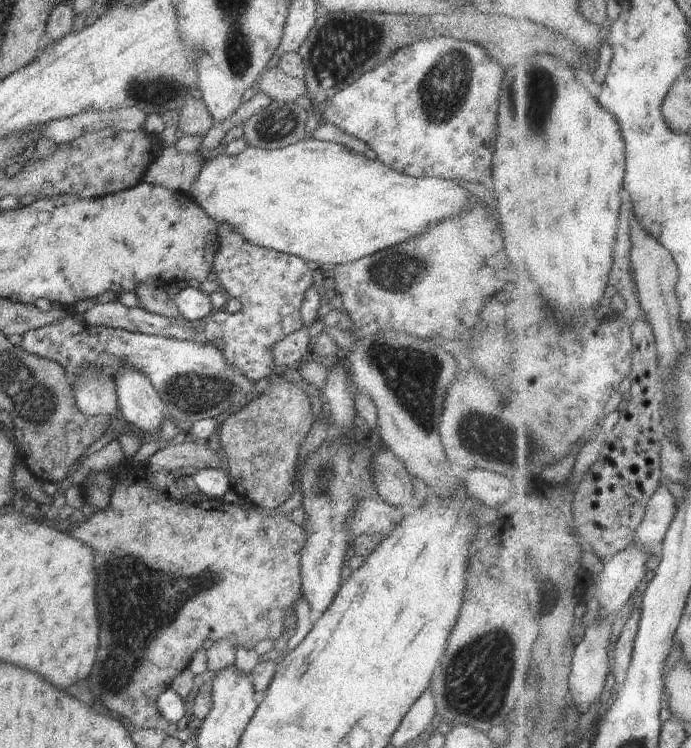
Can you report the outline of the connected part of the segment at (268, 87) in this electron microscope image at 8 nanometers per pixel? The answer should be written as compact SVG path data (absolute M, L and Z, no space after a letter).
M278 66L262 72L257 79L256 89L273 101L296 102L298 98L308 95L304 80L288 76Z

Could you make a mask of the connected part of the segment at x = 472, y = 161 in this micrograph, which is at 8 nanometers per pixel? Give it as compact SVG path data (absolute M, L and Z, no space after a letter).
M434 36L413 45L397 50L392 58L388 58L384 64L378 65L370 72L367 72L356 80L354 84L347 86L337 92L327 105L319 105L318 110L322 110L325 122L335 124L345 133L364 141L374 152L377 158L388 168L402 172L402 174L416 176L417 179L422 176L440 176L440 178L450 178L450 180L468 180L468 182L484 182L491 174L492 159L494 150L494 140L497 137L496 130L496 112L498 112L498 96L500 96L500 82L502 82L504 70L498 62L494 62L478 44L452 37Z

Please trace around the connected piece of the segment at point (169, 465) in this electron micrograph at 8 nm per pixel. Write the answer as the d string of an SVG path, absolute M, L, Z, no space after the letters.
M189 438L187 442L172 446L164 445L147 462L148 468L155 473L160 471L178 473L185 466L199 469L220 469L222 458L205 445L199 445Z

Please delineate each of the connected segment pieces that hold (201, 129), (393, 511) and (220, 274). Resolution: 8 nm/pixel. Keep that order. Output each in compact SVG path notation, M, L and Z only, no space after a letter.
M194 97L189 98L186 104L175 116L178 120L178 128L187 136L204 137L213 126L213 120L203 101L198 101Z
M364 497L348 520L351 538L360 535L381 534L386 538L404 518L399 507L377 497Z
M217 224L217 237L219 247L213 258L212 272L216 274L221 290L229 298L238 298L241 302L241 309L234 314L228 311L210 313L201 327L206 333L208 342L216 339L223 340L224 348L221 353L227 363L238 369L249 381L256 383L260 378L266 378L272 374L272 369L276 366L271 355L272 345L284 340L286 336L304 326L300 314L301 304L305 292L315 284L315 279L313 272L307 267L302 257L252 244L229 224Z

